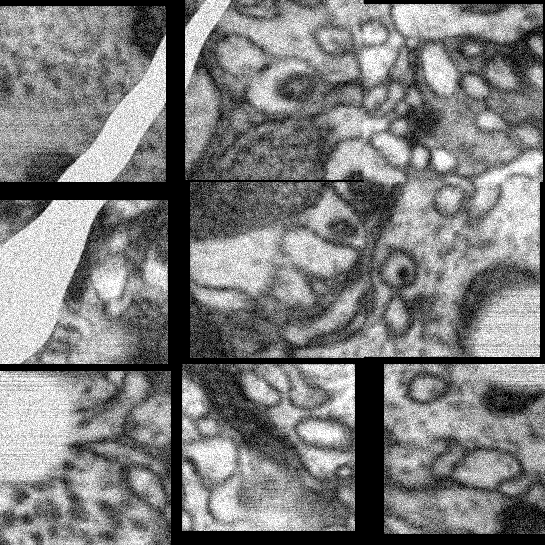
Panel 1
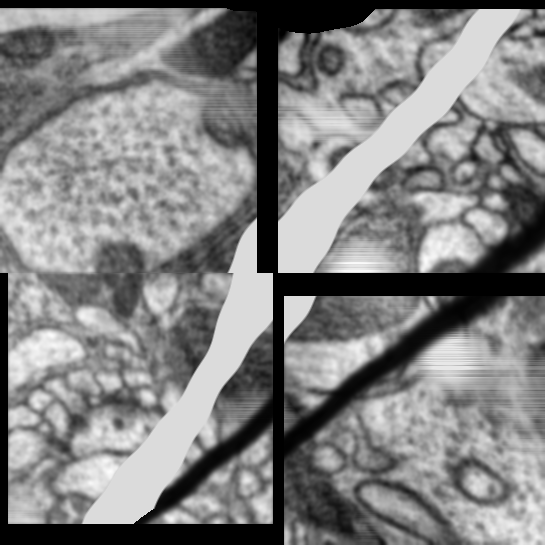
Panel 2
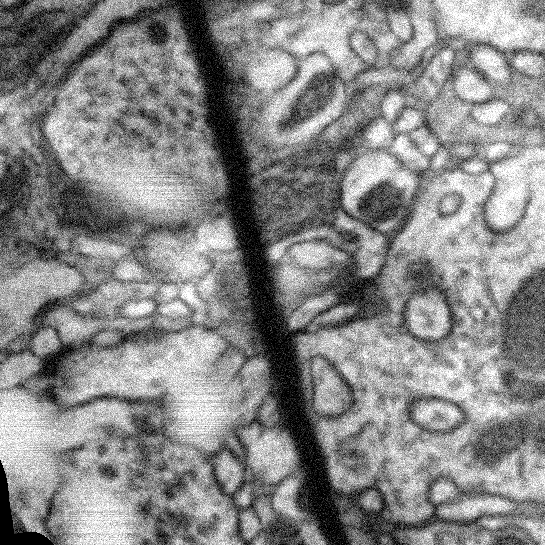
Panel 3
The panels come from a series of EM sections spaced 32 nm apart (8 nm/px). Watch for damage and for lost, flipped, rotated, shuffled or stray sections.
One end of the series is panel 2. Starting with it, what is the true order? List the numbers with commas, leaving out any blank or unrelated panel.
2, 1, 3

